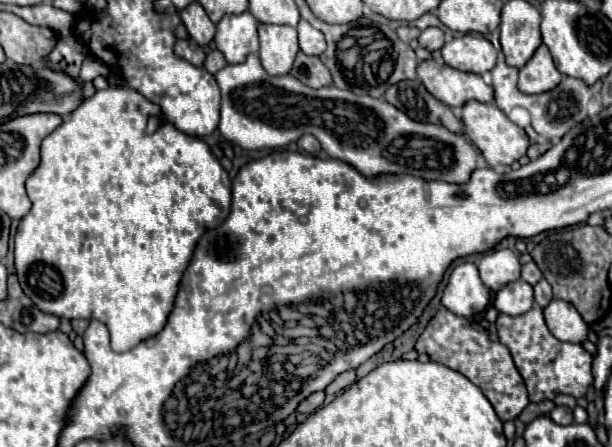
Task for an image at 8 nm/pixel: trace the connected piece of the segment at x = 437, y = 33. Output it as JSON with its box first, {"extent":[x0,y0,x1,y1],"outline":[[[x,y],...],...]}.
{"extent":[418,27,444,51],"outline":[[[428,27],[428,29],[424,29],[420,33],[418,43],[420,43],[420,47],[426,47],[428,51],[442,49],[442,45],[444,45],[444,31],[438,29],[438,27]]]}

